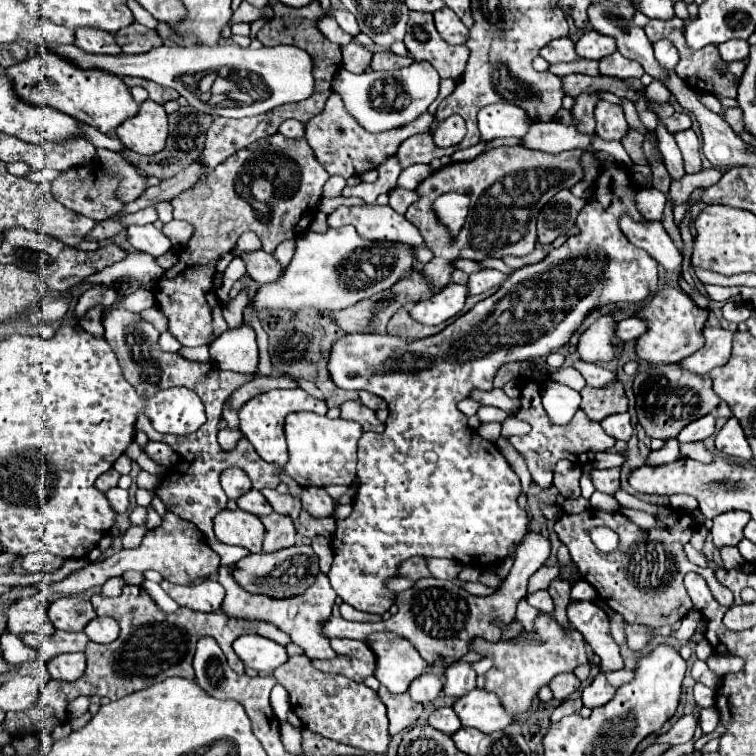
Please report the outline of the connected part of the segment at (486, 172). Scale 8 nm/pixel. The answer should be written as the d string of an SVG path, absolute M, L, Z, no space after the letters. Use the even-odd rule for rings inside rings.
M499 146L499 148L479 154L477 158L473 158L469 162L451 162L451 164L435 170L429 178L425 178L417 186L419 198L417 198L417 202L411 204L405 218L419 228L427 246L433 250L433 260L423 266L423 274L435 286L433 292L437 292L439 288L449 284L449 276L453 272L451 262L455 258L483 260L483 258L503 258L507 254L509 256L531 254L535 248L535 242L537 242L535 222L537 222L537 214L543 208L543 204L549 202L561 188L571 188L573 184L577 184L583 178L583 170L579 166L577 152L581 152L581 150L547 154L547 152L539 152L539 150L529 150L525 146ZM447 192L467 194L471 198L471 210L467 214L467 222L463 224L463 230L457 234L457 238L447 238L447 226L443 226L443 222L439 222L439 218L435 218L435 212L431 212L431 202L435 202L435 198L439 198L441 194L447 194Z

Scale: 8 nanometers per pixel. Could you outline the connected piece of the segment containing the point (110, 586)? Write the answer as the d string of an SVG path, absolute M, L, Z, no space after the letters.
M109 578L107 582L105 582L105 586L103 586L103 594L105 596L117 596L117 594L121 594L121 588L125 586L125 580L123 578Z

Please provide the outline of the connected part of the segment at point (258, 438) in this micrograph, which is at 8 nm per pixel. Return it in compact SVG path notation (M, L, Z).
M303 388L293 390L269 390L267 394L259 394L259 398L251 398L251 402L243 404L239 410L239 428L243 436L253 444L257 454L267 460L275 462L279 466L285 466L287 462L287 446L285 446L285 434L283 434L283 420L289 412L297 410L309 410L315 414L327 414L327 402L313 398Z

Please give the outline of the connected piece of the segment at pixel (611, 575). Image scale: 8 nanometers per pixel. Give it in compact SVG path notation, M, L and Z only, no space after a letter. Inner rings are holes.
M595 509L586 510L579 515L563 514L555 522L555 532L559 540L567 546L583 580L587 580L599 592L599 596L609 608L623 614L627 622L645 624L645 626L665 626L665 624L671 626L693 608L691 598L683 586L683 576L687 572L701 574L707 580L719 604L725 604L725 606L733 604L733 594L715 580L715 574L711 568L701 568L685 558L683 544L689 542L693 530L695 530L695 524L689 520L689 516L677 510L669 518L657 520L657 528L653 528L651 532L645 532L639 526L635 526L621 512L609 514L609 512ZM600 525L607 526L619 534L621 544L617 552L603 554L591 542L589 530Z

